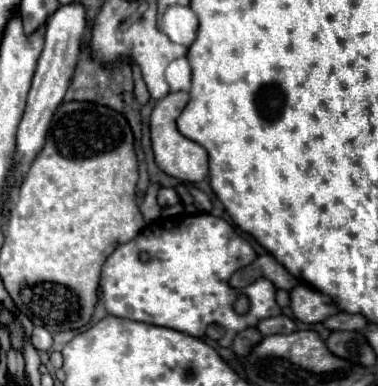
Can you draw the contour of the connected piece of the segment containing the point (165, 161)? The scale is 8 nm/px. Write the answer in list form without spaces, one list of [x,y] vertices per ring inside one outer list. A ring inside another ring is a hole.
[[[180,91],[180,93],[168,93],[166,97],[162,97],[152,115],[150,115],[150,139],[152,139],[152,151],[154,151],[154,161],[156,165],[182,181],[190,181],[190,183],[198,183],[208,175],[208,155],[206,149],[190,139],[186,139],[178,129],[176,129],[176,119],[182,113],[182,109],[186,107],[186,103],[190,101],[190,95]]]

